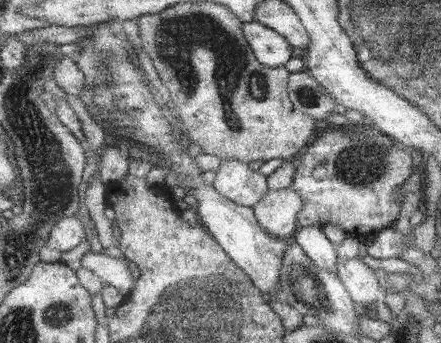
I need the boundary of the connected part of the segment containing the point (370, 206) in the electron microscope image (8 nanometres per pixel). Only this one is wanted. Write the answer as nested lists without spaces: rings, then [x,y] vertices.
[[[366,128],[366,130],[360,130],[360,132],[346,132],[344,129],[326,129],[318,135],[317,139],[313,142],[312,145],[309,145],[308,148],[302,153],[302,160],[296,168],[296,176],[294,180],[294,185],[292,188],[296,189],[296,192],[300,193],[300,197],[304,201],[304,208],[299,214],[299,226],[308,227],[308,226],[324,226],[326,224],[336,224],[336,226],[344,226],[344,230],[348,230],[350,236],[359,239],[362,238],[372,239],[374,236],[382,232],[382,230],[387,229],[391,224],[400,218],[400,212],[402,212],[402,200],[398,201],[396,198],[396,192],[400,190],[400,186],[412,176],[412,166],[414,166],[414,158],[409,151],[405,152],[404,147],[399,144],[391,136],[388,136],[376,128]]]

